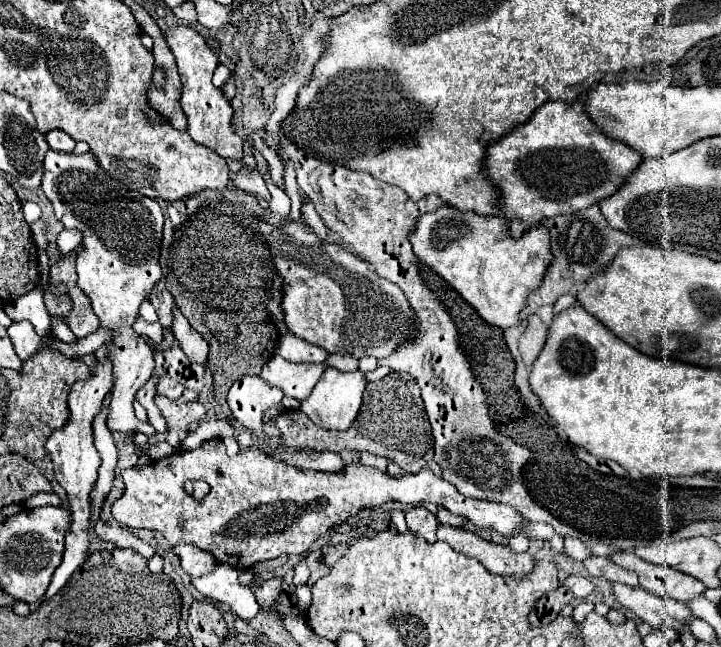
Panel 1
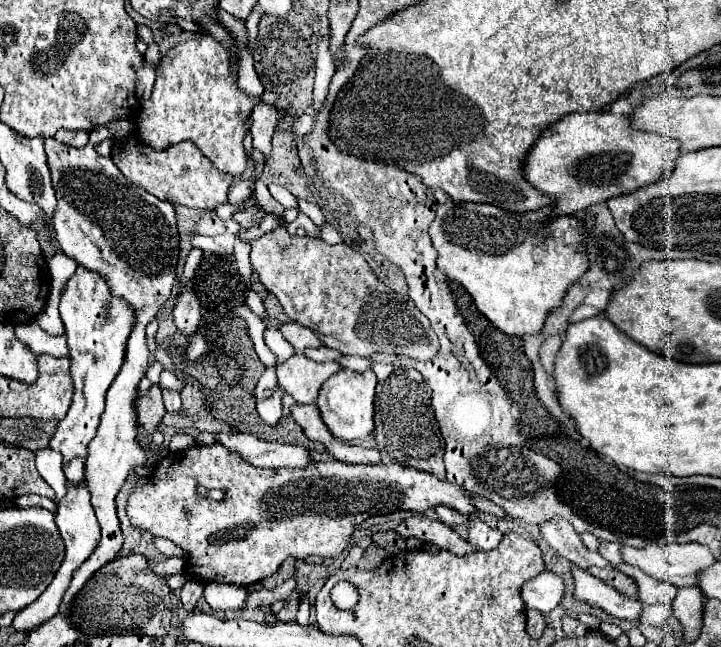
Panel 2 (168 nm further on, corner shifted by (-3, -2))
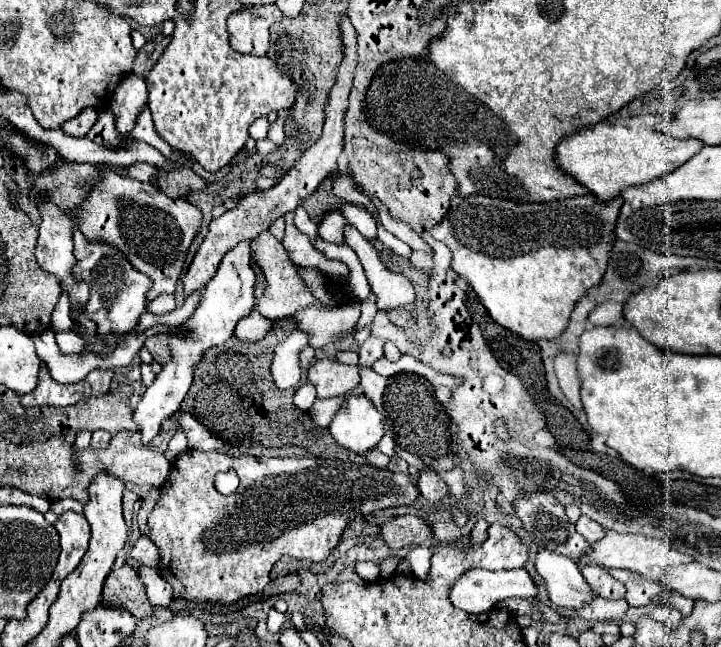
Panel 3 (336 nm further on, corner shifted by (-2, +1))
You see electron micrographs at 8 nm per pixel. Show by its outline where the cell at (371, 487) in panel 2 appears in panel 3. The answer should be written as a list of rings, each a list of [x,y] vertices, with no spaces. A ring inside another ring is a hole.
[[[187,450],[175,458],[169,480],[161,486],[161,496],[147,518],[147,526],[151,542],[159,548],[159,574],[173,586],[175,600],[229,604],[263,592],[271,582],[271,568],[279,558],[327,560],[339,536],[357,514],[407,506],[415,502],[417,494],[419,488],[409,482],[407,474],[379,470],[367,464],[359,466],[321,458],[231,458],[219,452]],[[229,468],[237,472],[241,484],[233,494],[223,496],[215,490],[215,476]]]

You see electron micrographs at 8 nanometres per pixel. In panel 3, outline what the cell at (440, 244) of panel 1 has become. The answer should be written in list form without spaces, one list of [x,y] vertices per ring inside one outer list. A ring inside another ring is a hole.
[[[591,194],[541,204],[519,204],[487,196],[453,196],[447,216],[431,230],[431,234],[435,240],[441,240],[451,248],[451,268],[469,282],[481,304],[499,326],[529,342],[555,340],[565,332],[575,304],[587,294],[589,288],[601,284],[613,242],[617,238],[615,224],[621,204],[621,196],[609,202],[599,202]]]

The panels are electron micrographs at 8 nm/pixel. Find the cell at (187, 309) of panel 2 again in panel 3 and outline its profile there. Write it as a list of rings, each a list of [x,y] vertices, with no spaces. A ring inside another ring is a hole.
[[[349,18],[341,20],[341,38],[345,44],[345,60],[337,70],[337,82],[329,92],[329,102],[325,108],[325,126],[323,126],[323,134],[321,138],[295,162],[295,166],[281,178],[279,184],[275,184],[271,190],[255,190],[251,194],[247,194],[245,198],[239,200],[239,204],[233,210],[227,210],[225,214],[221,214],[219,218],[213,218],[209,224],[209,232],[203,240],[203,244],[199,246],[187,274],[183,276],[183,284],[185,284],[185,294],[189,296],[195,290],[203,290],[205,284],[211,280],[211,276],[215,276],[215,270],[221,262],[221,258],[225,256],[225,252],[239,244],[241,240],[253,240],[257,238],[259,232],[267,230],[279,216],[285,216],[287,212],[293,212],[303,196],[311,194],[315,190],[315,186],[319,186],[319,182],[323,178],[327,178],[327,174],[337,172],[337,158],[343,150],[343,128],[345,128],[345,112],[349,108],[347,96],[349,96],[349,88],[351,88],[351,80],[353,80],[353,70],[355,70],[355,62],[357,62],[357,32],[351,24]]]

